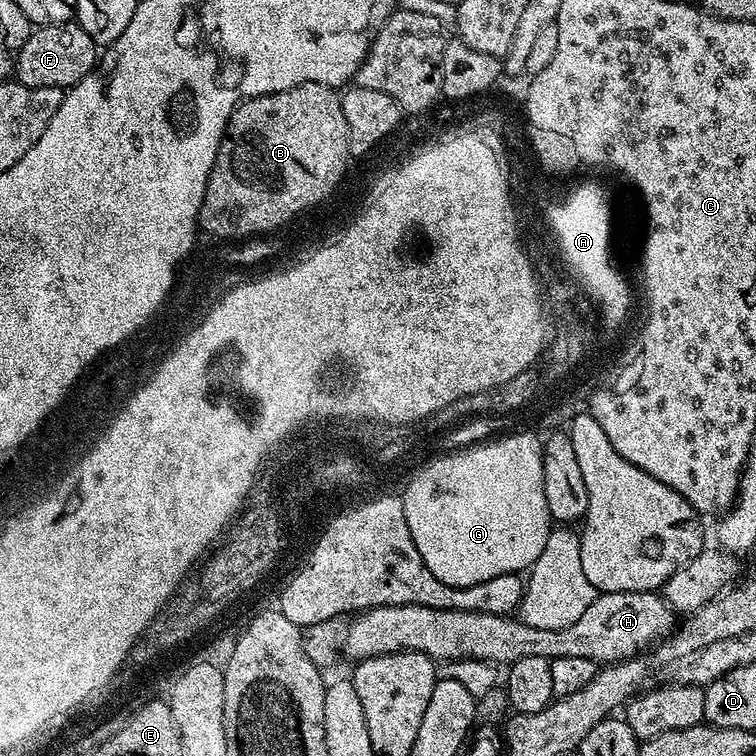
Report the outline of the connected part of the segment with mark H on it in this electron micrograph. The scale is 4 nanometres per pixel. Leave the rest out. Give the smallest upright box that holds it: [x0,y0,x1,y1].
[342,591,678,666]

